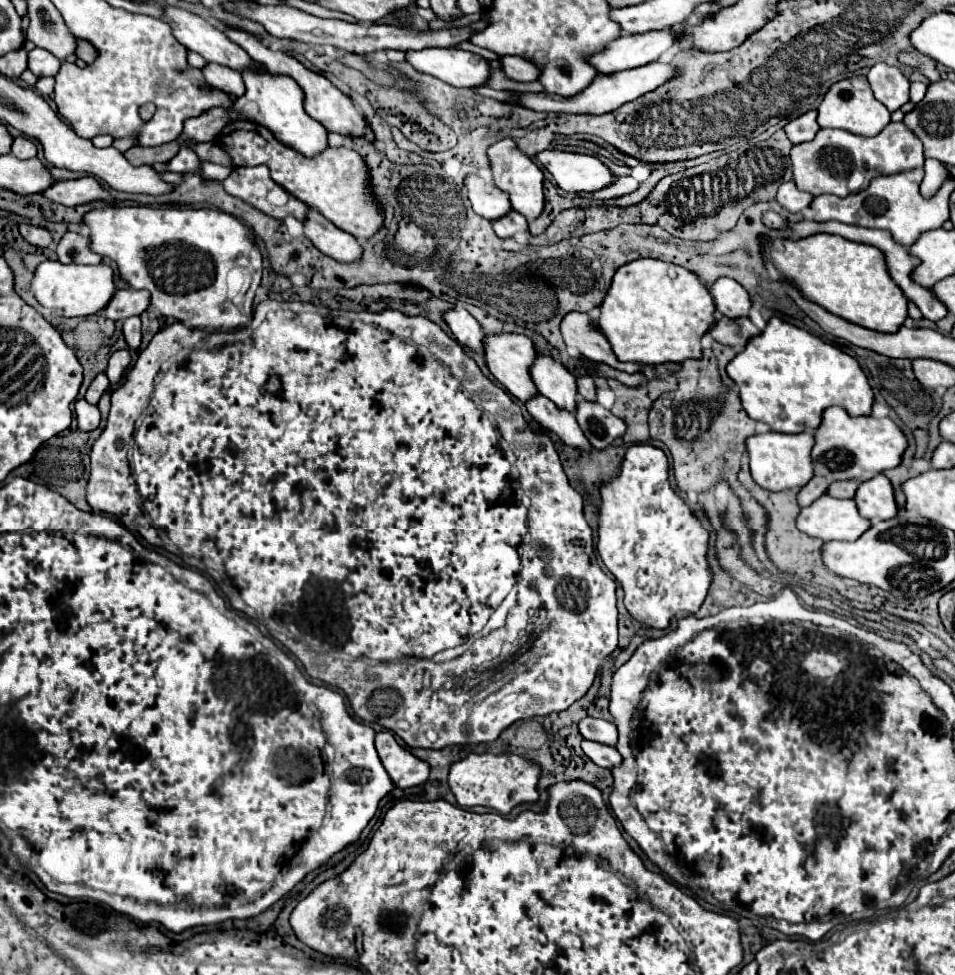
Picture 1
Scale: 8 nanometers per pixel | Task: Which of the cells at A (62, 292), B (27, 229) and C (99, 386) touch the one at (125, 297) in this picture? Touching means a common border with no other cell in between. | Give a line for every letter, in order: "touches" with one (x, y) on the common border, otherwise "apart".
A: touches (108, 302)
B: apart
C: apart

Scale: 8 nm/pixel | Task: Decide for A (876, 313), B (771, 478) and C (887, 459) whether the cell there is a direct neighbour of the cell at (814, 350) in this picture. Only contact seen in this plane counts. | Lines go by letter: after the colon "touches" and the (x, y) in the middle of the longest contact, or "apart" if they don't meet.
A: apart
B: touches (791, 433)
C: touches (844, 408)

